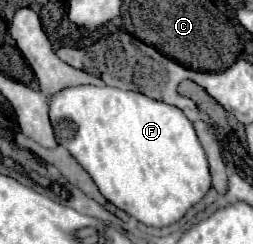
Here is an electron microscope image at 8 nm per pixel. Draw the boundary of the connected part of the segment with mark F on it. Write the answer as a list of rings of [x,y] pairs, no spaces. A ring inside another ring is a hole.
[[[78,86],[66,88],[58,92],[58,96],[50,98],[50,120],[58,144],[66,146],[66,150],[90,174],[102,196],[146,226],[166,228],[176,224],[212,188],[208,160],[196,136],[194,124],[176,106],[146,98],[144,94],[132,90]]]

